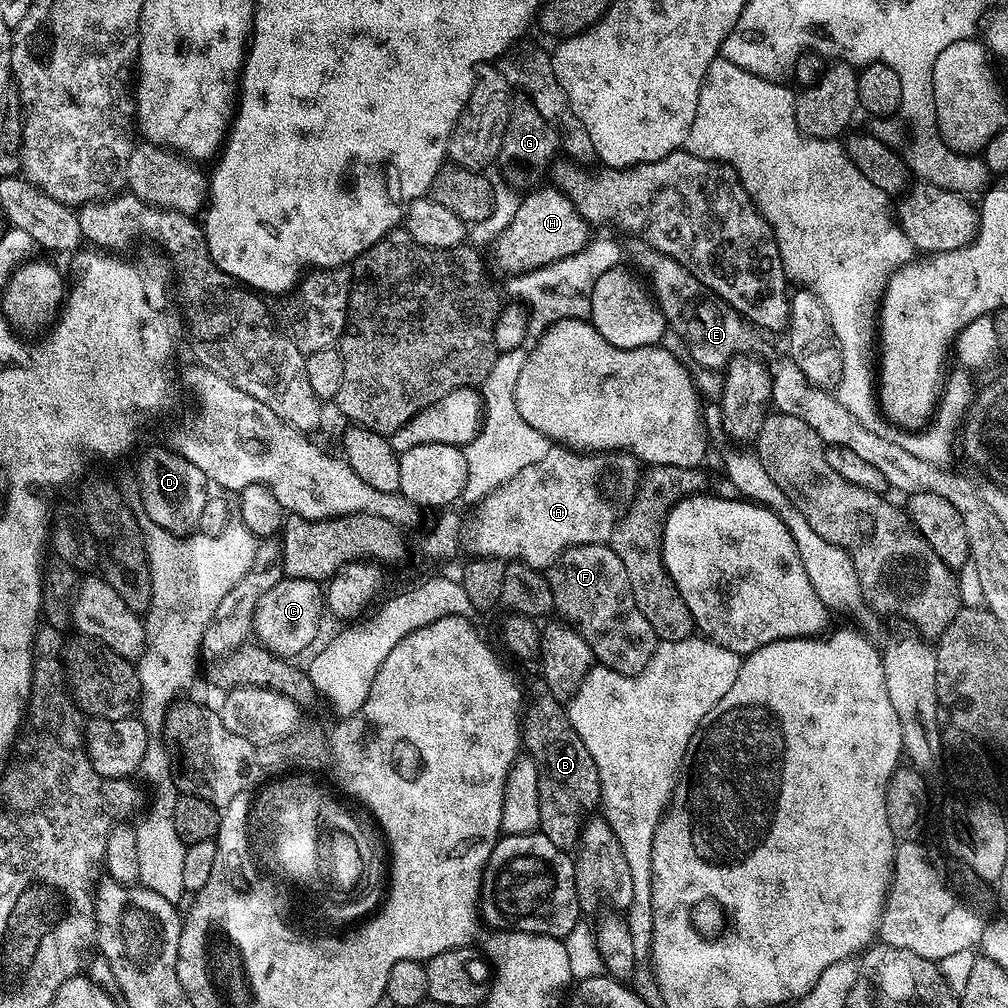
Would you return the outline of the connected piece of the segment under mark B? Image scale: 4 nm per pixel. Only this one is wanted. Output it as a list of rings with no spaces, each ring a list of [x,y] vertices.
[[[547,694],[529,707],[522,724],[522,744],[538,770],[538,831],[563,852],[571,853],[580,844],[580,834],[592,811],[601,807],[598,766],[590,758],[590,750],[582,746],[582,738],[568,721],[565,705]]]

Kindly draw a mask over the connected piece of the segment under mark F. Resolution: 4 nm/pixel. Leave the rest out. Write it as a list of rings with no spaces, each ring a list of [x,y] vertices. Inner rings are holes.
[[[587,544],[568,548],[552,565],[547,578],[554,594],[553,609],[557,613],[560,611],[564,615],[561,617],[580,633],[580,637],[590,646],[593,657],[603,667],[623,676],[637,676],[648,665],[658,641],[650,622],[646,622],[642,610],[638,610],[638,602],[634,602],[634,590],[630,590],[630,577],[626,575],[626,566],[622,566],[622,558],[614,554],[611,546]]]

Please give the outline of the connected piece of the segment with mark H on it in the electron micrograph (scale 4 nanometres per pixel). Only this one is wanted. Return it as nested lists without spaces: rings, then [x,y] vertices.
[[[541,186],[519,201],[513,221],[503,235],[497,237],[496,260],[508,274],[533,272],[535,268],[578,254],[590,241],[588,231],[588,221],[566,193],[555,186]]]

